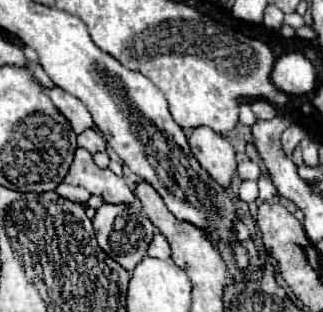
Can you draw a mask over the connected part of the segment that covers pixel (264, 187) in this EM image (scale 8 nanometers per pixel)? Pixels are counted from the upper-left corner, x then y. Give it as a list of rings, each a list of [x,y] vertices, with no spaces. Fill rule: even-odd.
[[[259,178],[257,184],[259,184],[259,198],[261,198],[263,202],[269,202],[269,200],[275,196],[275,192],[277,192],[275,186],[273,186],[273,182],[267,180],[267,178]]]

